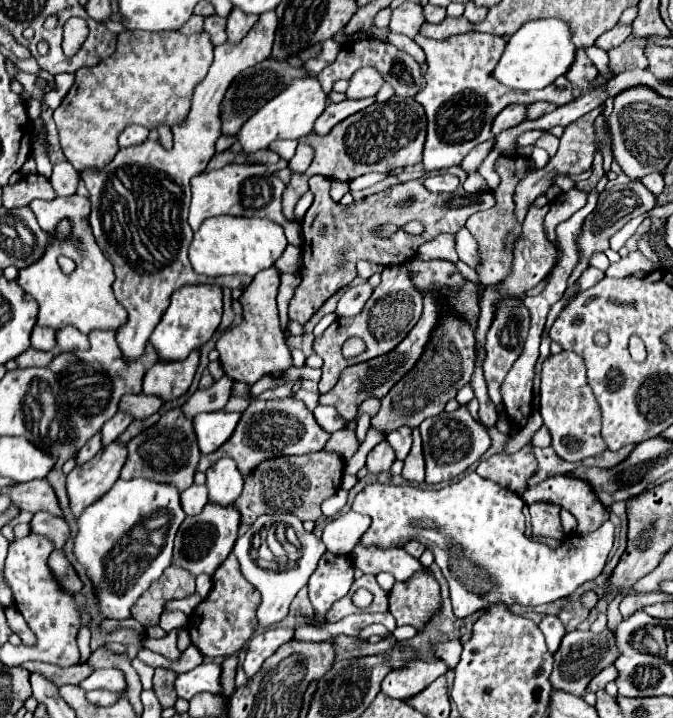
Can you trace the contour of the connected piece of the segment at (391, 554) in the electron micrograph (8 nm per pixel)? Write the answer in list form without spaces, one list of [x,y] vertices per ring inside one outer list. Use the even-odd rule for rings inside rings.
[[[357,544],[351,552],[351,560],[355,568],[365,574],[377,575],[379,572],[391,572],[395,580],[409,580],[423,566],[417,558],[409,556],[403,548],[368,547]]]

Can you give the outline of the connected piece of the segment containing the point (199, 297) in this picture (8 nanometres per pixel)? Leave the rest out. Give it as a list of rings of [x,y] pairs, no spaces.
[[[197,284],[183,286],[171,296],[171,304],[151,334],[151,344],[159,352],[159,360],[183,360],[191,350],[201,348],[217,330],[223,316],[223,300],[221,288],[213,284]]]

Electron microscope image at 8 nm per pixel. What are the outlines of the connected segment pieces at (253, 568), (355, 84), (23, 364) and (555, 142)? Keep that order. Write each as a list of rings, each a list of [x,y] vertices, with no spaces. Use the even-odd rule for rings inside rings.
[[[263,514],[251,528],[237,538],[233,554],[239,560],[243,576],[259,590],[261,604],[257,610],[259,626],[269,628],[279,624],[287,612],[295,594],[307,584],[309,576],[315,572],[319,558],[325,554],[325,544],[313,534],[305,532],[303,522],[291,514]],[[289,530],[295,532],[295,538],[289,540]],[[267,568],[285,568],[285,570],[267,570]]]
[[[359,68],[359,72],[355,72],[349,80],[347,98],[375,96],[381,86],[383,86],[383,76],[379,76],[375,68]]]
[[[35,348],[25,350],[19,358],[15,358],[15,362],[19,364],[19,368],[27,368],[27,366],[47,366],[53,360],[53,352],[41,352]]]
[[[543,134],[543,136],[535,142],[535,146],[539,146],[539,148],[547,150],[547,154],[549,154],[549,156],[555,156],[557,146],[559,146],[559,138],[555,138],[555,136],[551,136],[551,134]]]

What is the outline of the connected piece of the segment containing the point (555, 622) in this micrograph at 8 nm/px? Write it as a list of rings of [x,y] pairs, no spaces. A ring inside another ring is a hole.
[[[545,616],[545,618],[539,622],[539,628],[541,628],[541,632],[545,634],[545,642],[547,642],[549,652],[553,654],[553,652],[559,648],[563,636],[565,636],[565,628],[563,628],[561,620],[559,620],[557,616]]]

